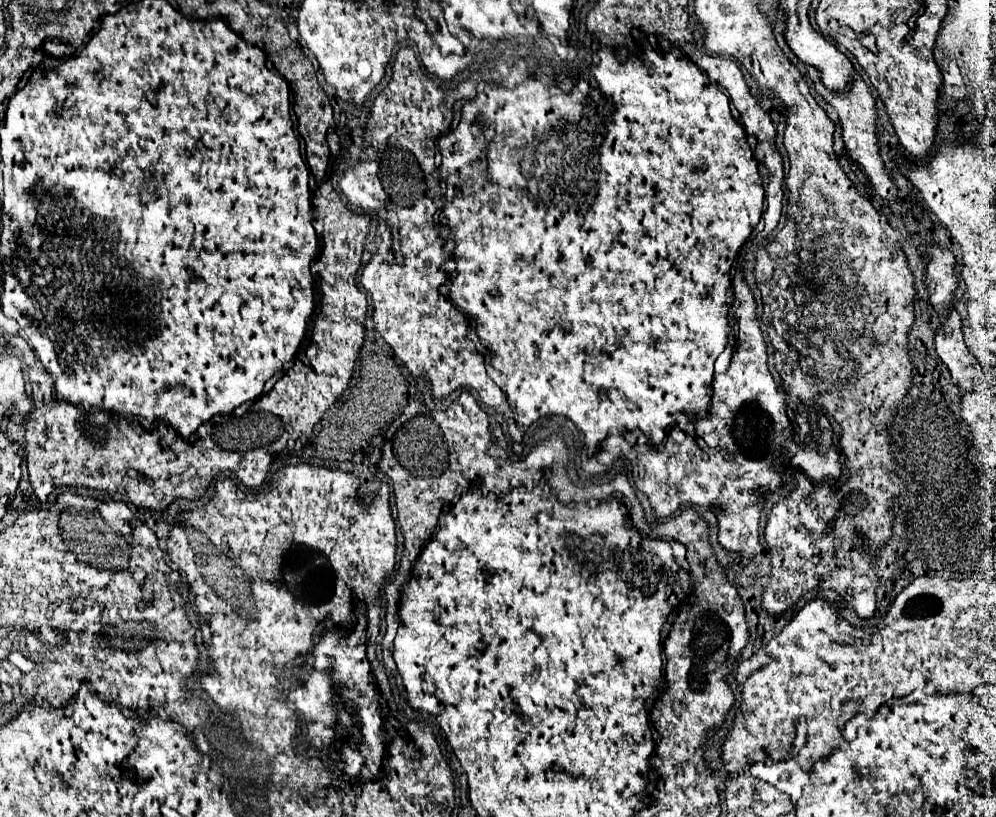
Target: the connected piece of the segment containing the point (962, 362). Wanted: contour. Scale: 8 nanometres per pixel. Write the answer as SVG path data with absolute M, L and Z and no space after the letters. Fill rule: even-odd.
M952 308L946 322L936 334L936 352L942 358L942 362L948 366L952 378L958 382L960 390L964 392L976 392L978 390L978 374L980 374L980 362L976 356L968 350L964 344L962 334L962 322L960 314ZM946 332L950 332L946 340Z

